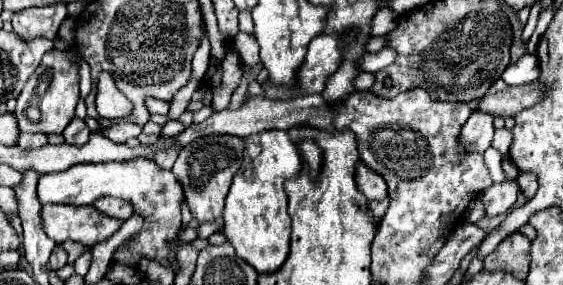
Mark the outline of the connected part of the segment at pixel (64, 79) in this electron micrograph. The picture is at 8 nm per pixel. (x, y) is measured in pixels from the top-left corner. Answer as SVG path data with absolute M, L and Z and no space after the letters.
M48 50L40 62L40 66L34 70L32 78L28 78L24 90L18 96L16 104L16 118L20 132L44 132L44 134L62 134L62 130L68 126L68 122L74 118L74 108L80 98L78 92L78 56L70 50Z

